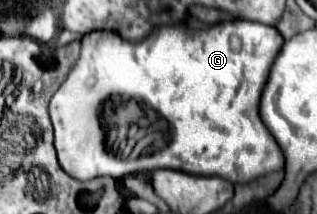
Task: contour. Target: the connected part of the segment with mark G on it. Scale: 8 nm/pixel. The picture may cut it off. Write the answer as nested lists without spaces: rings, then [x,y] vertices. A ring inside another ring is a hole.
[[[226,21],[206,29],[192,29],[186,23],[160,25],[136,43],[126,41],[112,31],[88,33],[82,37],[82,53],[78,61],[50,99],[50,119],[56,137],[54,145],[62,169],[70,177],[84,181],[84,171],[106,171],[106,175],[122,179],[132,173],[168,167],[194,175],[218,175],[232,183],[248,183],[260,175],[278,171],[284,165],[284,155],[258,115],[258,101],[282,43],[284,39],[274,27],[258,21]],[[112,95],[148,103],[166,119],[172,135],[168,137],[164,133],[160,147],[152,147],[152,153],[148,155],[140,155],[136,159],[116,159],[116,155],[110,155],[106,149],[104,128],[98,117],[102,103]]]

